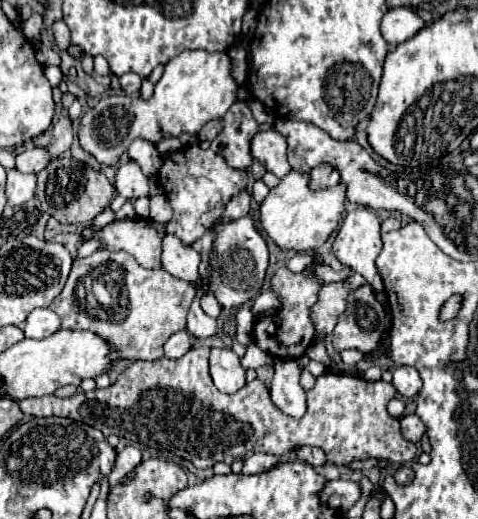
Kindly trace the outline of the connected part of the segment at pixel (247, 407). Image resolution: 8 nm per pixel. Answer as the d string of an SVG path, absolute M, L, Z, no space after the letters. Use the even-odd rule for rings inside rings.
M194 346L190 348L182 358L168 360L160 358L154 362L136 360L132 362L114 384L108 388L96 388L92 392L78 392L70 398L56 398L56 396L42 396L42 398L28 398L18 402L20 410L30 416L66 416L78 422L84 422L88 426L98 428L104 436L116 434L120 438L126 438L130 442L140 442L144 446L172 452L188 462L192 462L198 470L212 468L216 462L228 462L232 460L244 460L254 452L274 454L274 456L286 456L292 450L298 450L300 446L318 446L326 452L326 458L330 464L336 466L350 466L354 460L372 460L372 458L384 458L390 460L394 466L404 466L416 458L416 444L406 442L400 432L400 418L390 416L386 406L396 396L396 390L392 384L386 384L382 380L368 382L360 376L348 376L348 374L332 374L326 372L316 378L314 388L306 392L306 414L296 420L288 414L282 414L278 410L268 394L268 388L258 378L250 384L246 384L242 390L234 394L222 394L210 374L208 374L208 354L210 348L206 346Z

